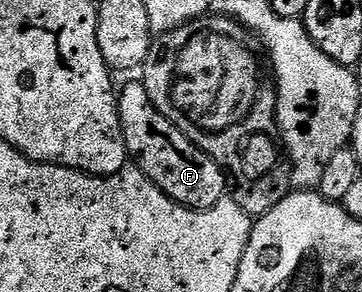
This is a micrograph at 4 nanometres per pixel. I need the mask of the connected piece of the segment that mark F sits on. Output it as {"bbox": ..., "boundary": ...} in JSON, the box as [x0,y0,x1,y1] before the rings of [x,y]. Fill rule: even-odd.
{"bbox":[116,80,226,209],"boundary":[[[143,80],[121,84],[116,102],[129,158],[167,197],[190,209],[209,209],[225,200],[226,178],[218,163],[156,110]]]}

